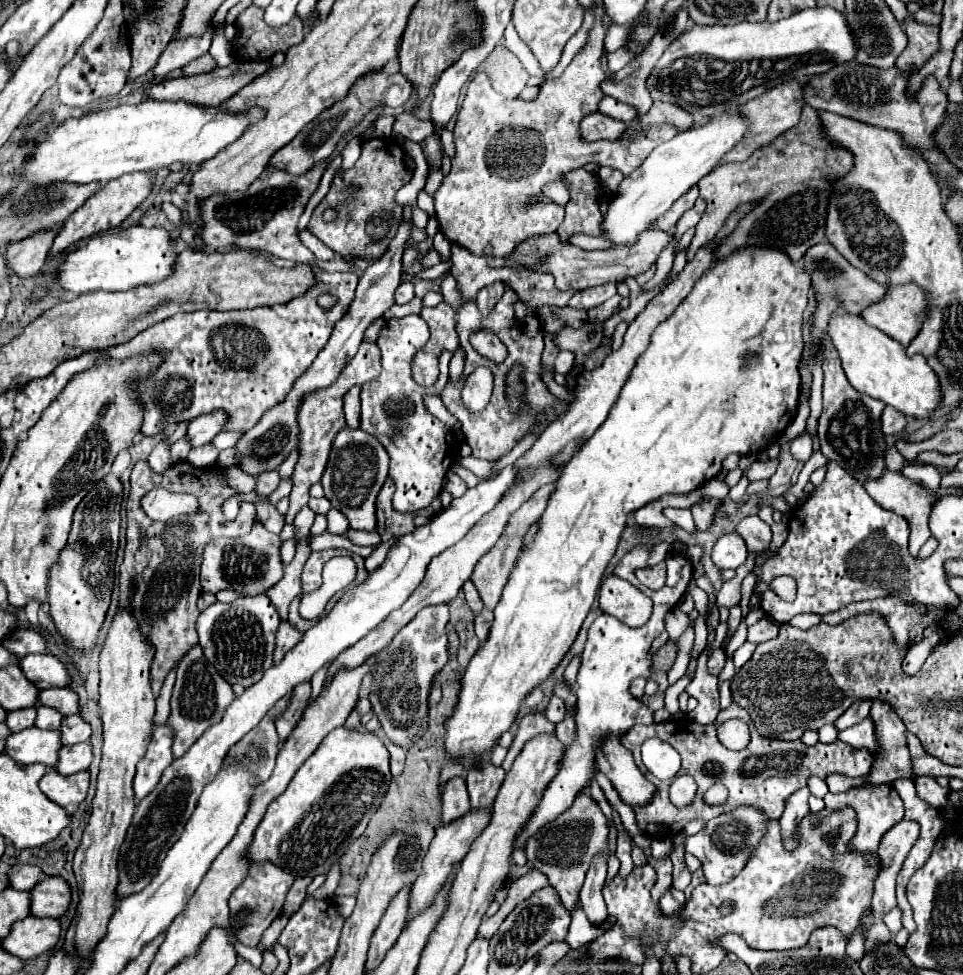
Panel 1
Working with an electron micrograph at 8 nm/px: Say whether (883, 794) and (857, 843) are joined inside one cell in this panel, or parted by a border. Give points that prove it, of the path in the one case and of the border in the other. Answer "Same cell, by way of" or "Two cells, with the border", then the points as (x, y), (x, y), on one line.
Same cell, by way of (873, 797), (876, 814), (869, 841)

